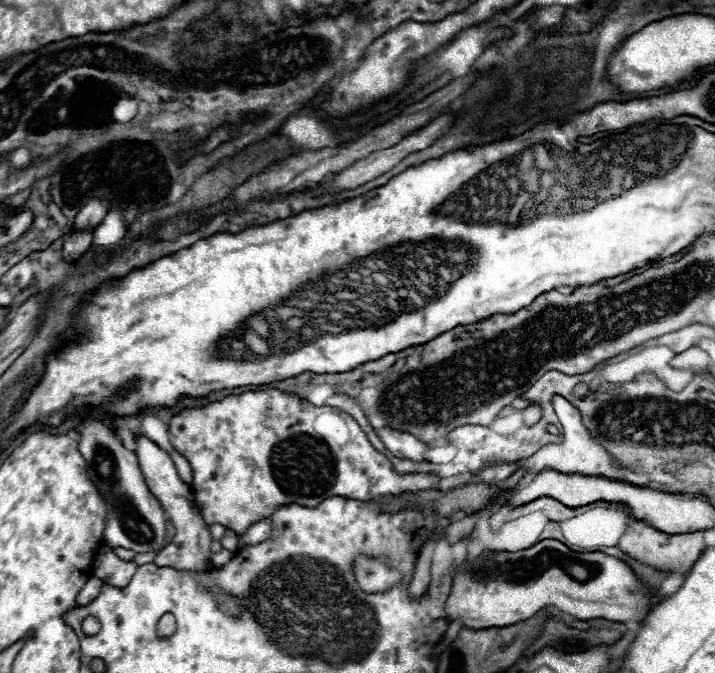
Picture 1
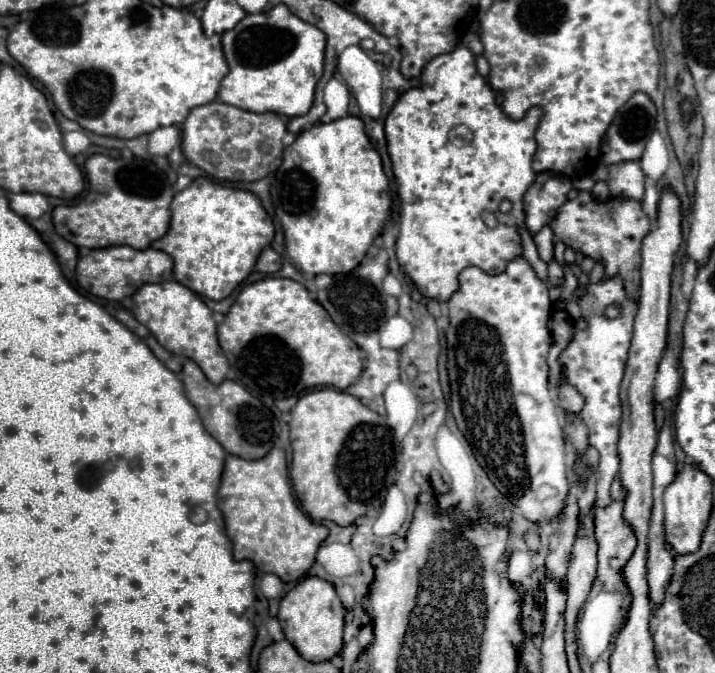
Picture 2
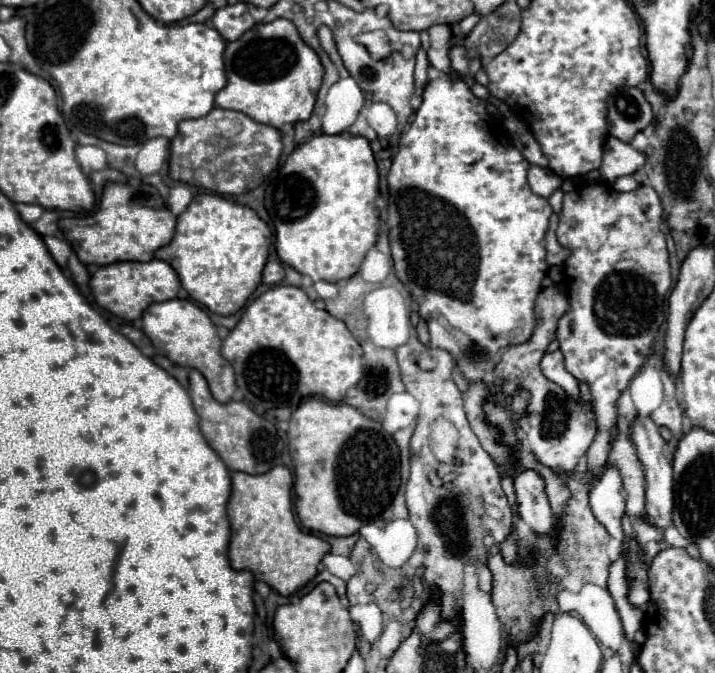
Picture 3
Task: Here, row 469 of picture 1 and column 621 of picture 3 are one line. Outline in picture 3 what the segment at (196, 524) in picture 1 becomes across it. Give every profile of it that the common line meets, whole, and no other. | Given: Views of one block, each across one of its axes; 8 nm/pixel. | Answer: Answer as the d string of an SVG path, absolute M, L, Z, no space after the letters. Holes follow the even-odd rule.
M610 136L604 146L600 174L602 174L604 182L612 186L616 178L626 176L626 174L634 174L644 164L646 164L646 156L642 152L632 148L632 144L624 144L622 140L616 140Z

